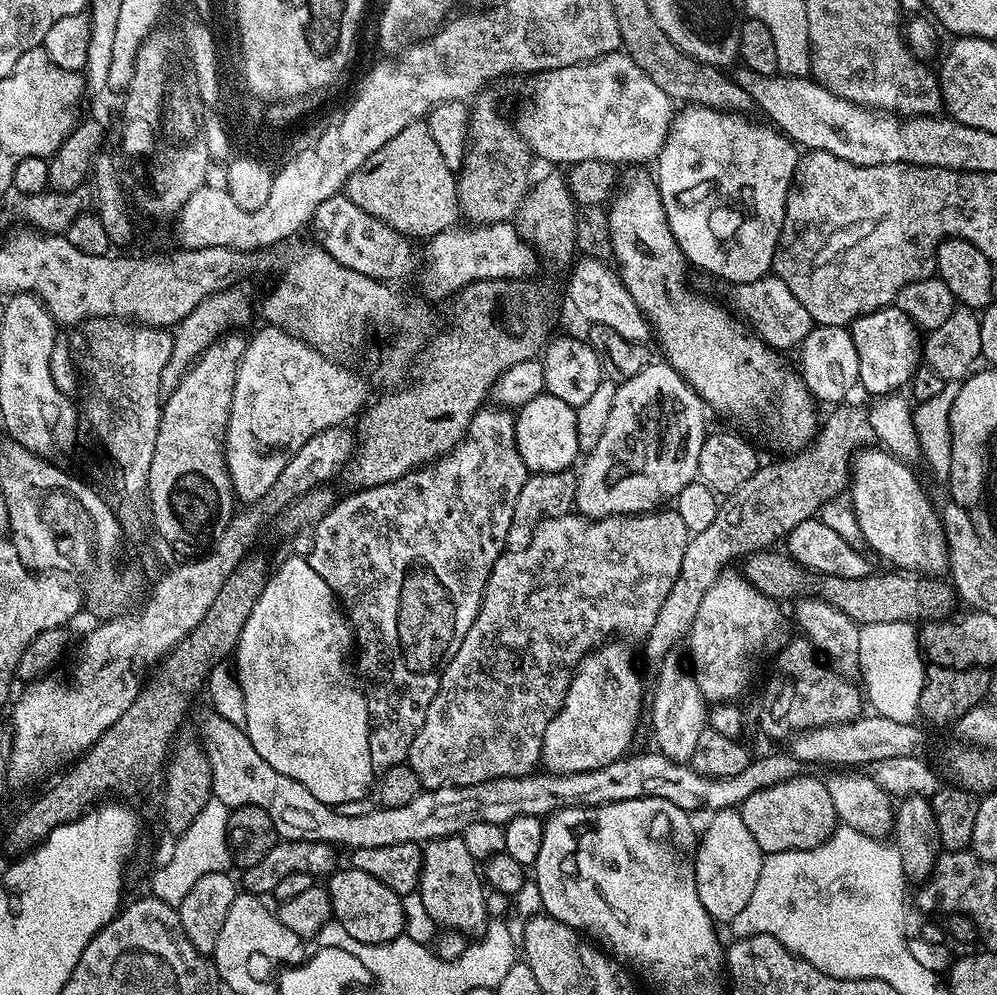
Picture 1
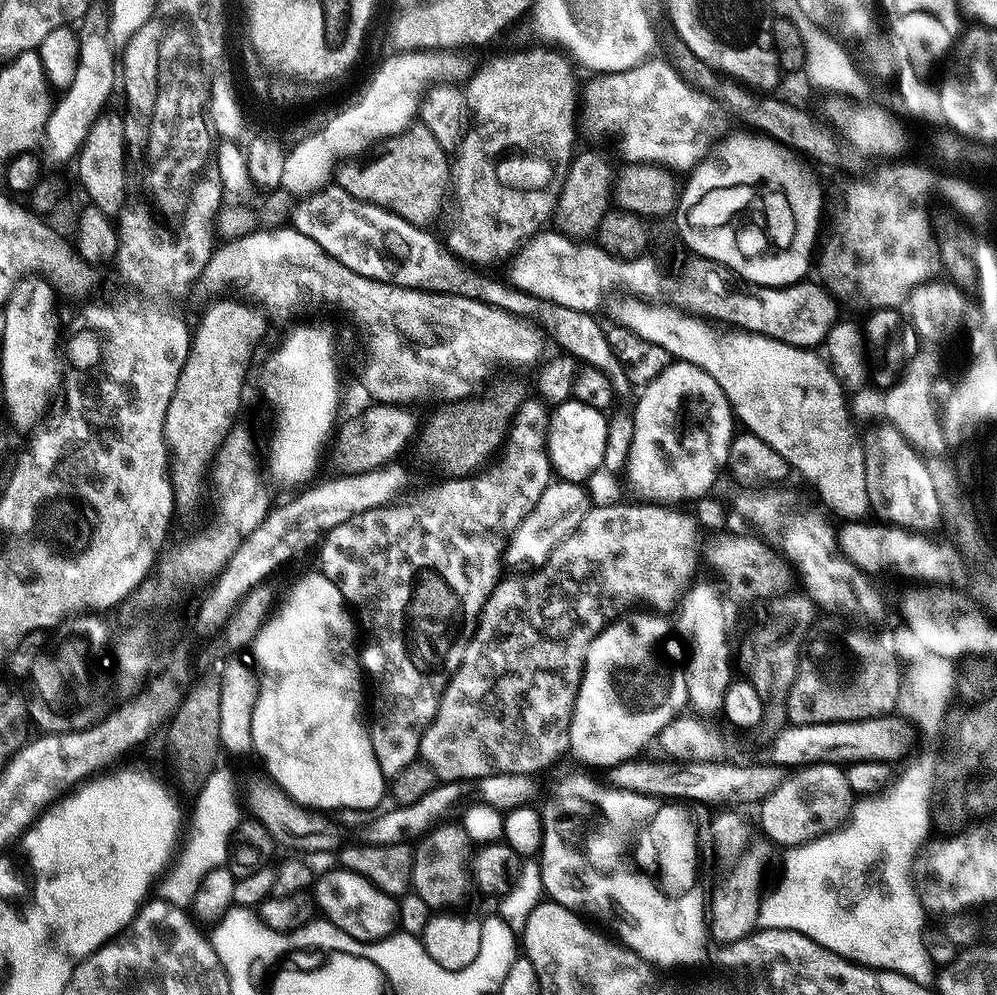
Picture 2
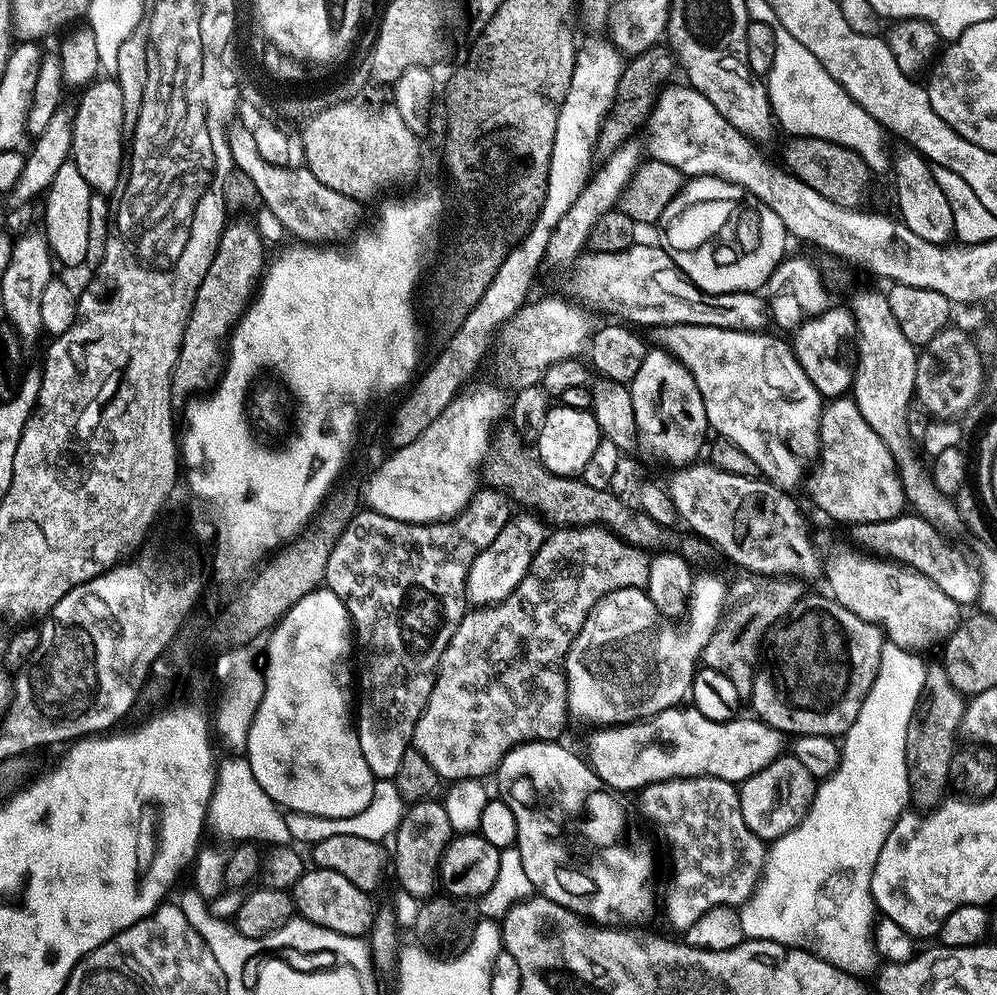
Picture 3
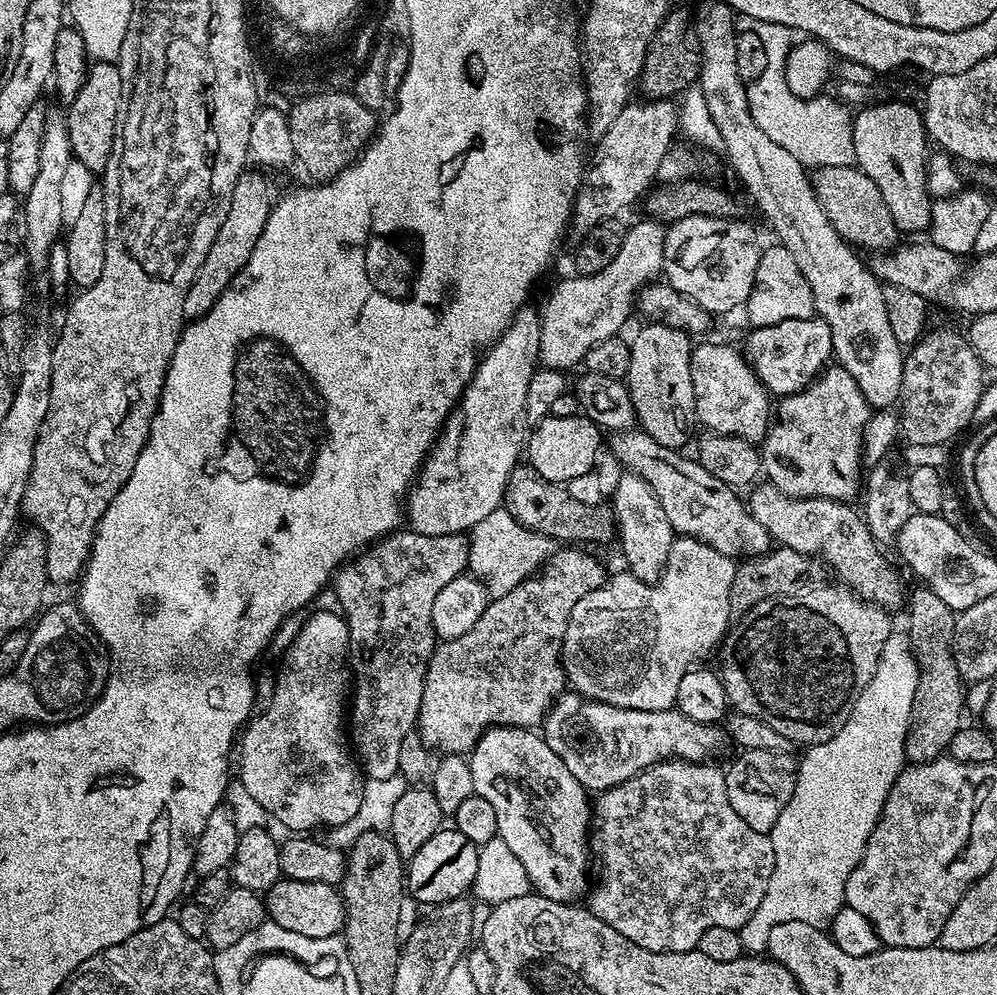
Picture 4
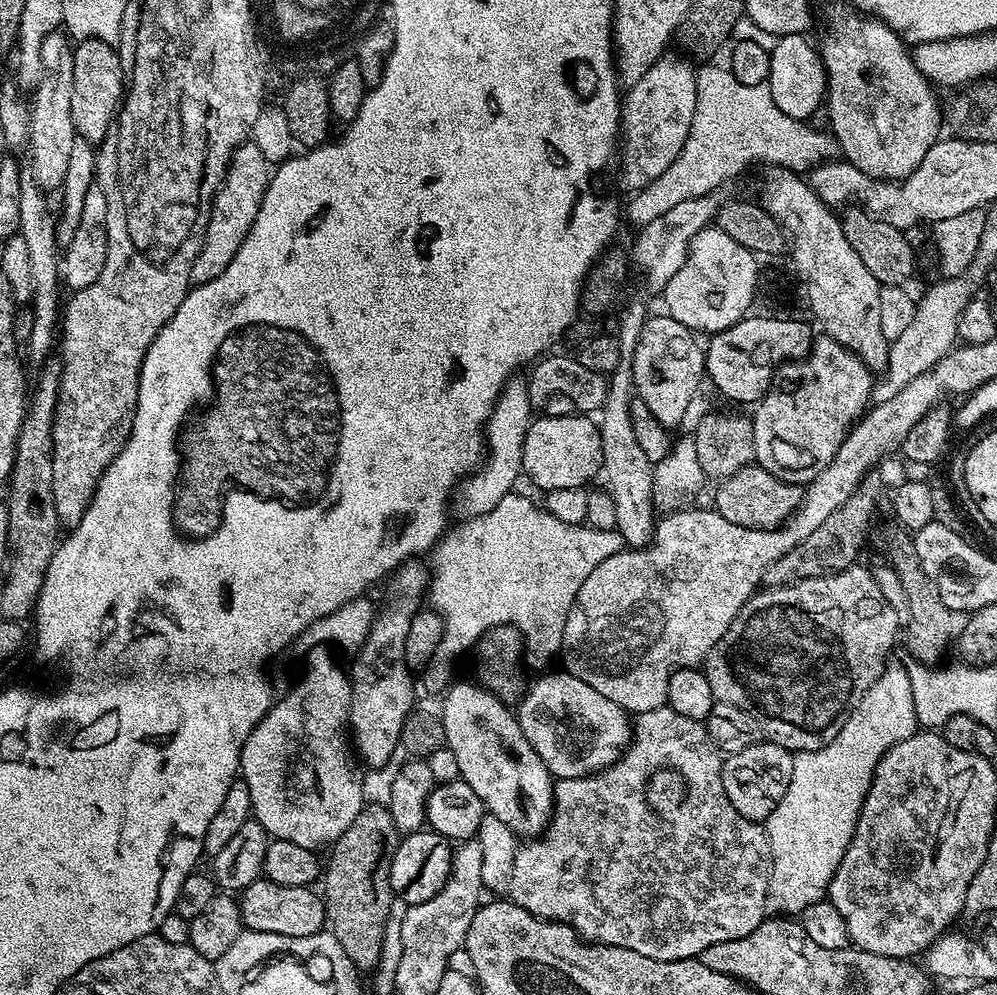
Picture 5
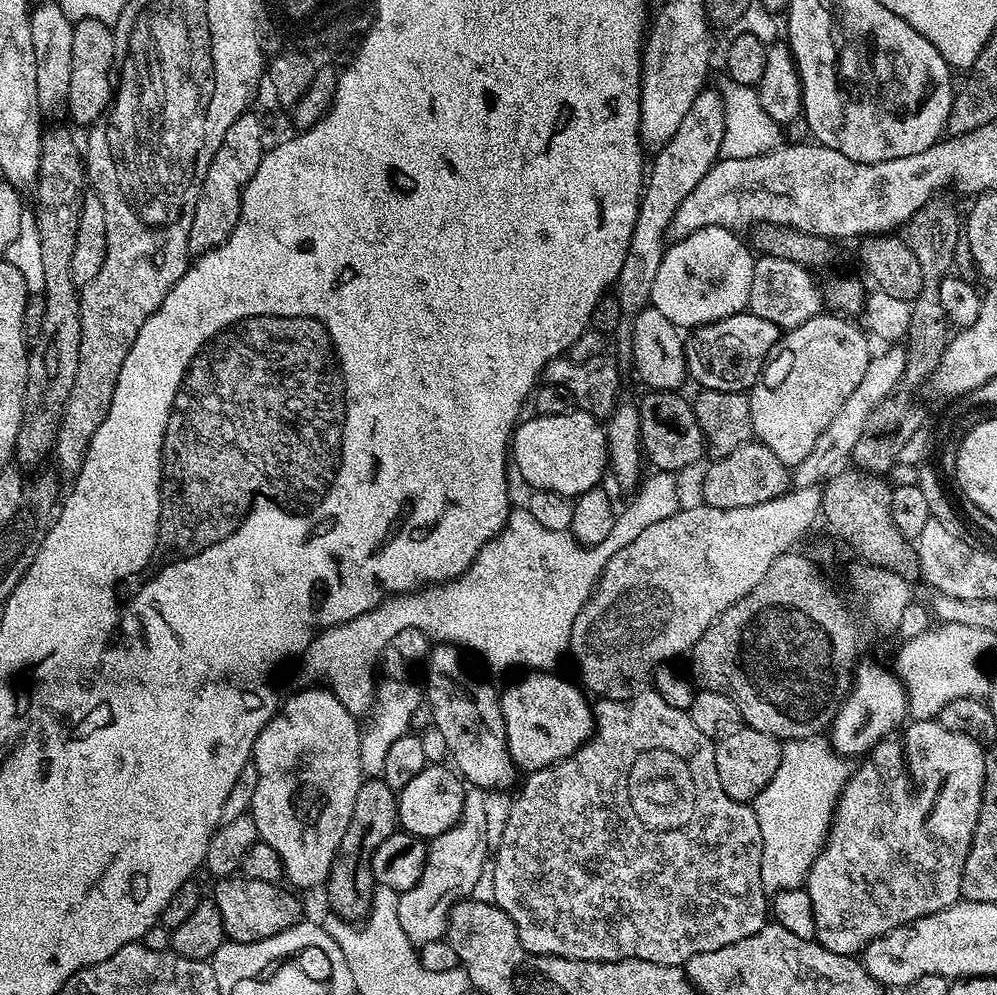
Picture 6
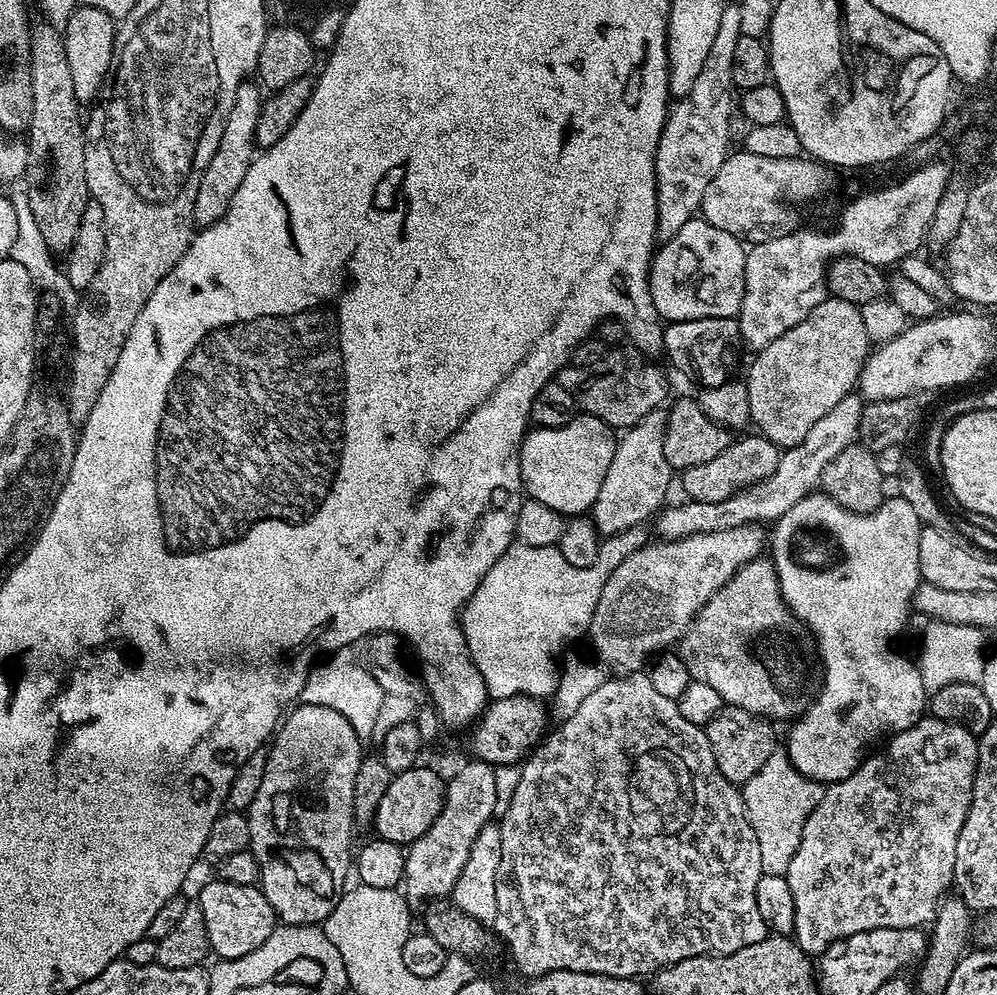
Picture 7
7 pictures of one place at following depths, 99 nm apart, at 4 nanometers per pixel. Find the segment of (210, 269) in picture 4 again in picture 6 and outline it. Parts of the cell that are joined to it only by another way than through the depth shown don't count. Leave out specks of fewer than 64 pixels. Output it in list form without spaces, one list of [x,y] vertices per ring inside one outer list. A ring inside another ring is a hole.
[[[252,110],[244,112],[234,122],[234,126],[226,130],[226,138],[222,138],[222,146],[218,146],[218,154],[214,154],[210,170],[206,170],[202,190],[194,206],[194,222],[190,222],[188,250],[193,257],[202,256],[211,248],[224,244],[234,226],[238,226],[244,187],[250,178],[254,178],[266,151],[266,143],[260,137],[264,128],[254,113]]]

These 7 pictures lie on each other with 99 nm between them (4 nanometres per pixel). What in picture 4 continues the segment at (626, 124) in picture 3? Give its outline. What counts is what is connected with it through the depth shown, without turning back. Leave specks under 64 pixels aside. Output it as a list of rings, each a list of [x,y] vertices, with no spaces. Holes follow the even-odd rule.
[[[674,6],[659,24],[647,47],[643,68],[637,79],[637,91],[647,100],[673,99],[699,79],[701,52],[695,33],[690,28],[690,12]]]

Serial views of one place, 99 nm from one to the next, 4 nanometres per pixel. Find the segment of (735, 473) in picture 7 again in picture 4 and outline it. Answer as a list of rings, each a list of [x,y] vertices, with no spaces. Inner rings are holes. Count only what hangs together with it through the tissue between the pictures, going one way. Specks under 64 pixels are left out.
[[[767,482],[753,487],[748,494],[746,503],[752,516],[766,526],[777,545],[823,560],[831,575],[837,576],[843,587],[851,588],[863,600],[871,600],[888,610],[895,604],[905,603],[906,592],[904,596],[899,574],[880,553],[881,545],[871,536],[864,516],[857,509],[855,512],[851,503],[813,496],[787,496]]]

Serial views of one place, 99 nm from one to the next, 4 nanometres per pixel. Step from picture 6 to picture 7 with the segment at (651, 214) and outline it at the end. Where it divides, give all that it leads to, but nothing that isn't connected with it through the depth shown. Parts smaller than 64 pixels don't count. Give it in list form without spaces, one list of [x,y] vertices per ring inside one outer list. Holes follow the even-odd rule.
[[[730,2],[723,8],[717,37],[710,46],[690,93],[681,97],[669,111],[655,152],[655,192],[658,203],[656,233],[659,241],[669,240],[692,220],[700,209],[706,186],[713,180],[722,162],[730,154],[730,114],[734,112],[732,78],[733,51],[742,35],[741,8]]]

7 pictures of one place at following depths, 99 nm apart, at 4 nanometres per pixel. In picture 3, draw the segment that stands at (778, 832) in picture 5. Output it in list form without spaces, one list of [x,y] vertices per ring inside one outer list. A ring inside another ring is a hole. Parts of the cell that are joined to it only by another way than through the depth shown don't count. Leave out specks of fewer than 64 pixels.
[[[885,642],[882,646],[880,661],[878,662],[878,674],[874,678],[874,682],[870,686],[870,690],[858,710],[858,718],[854,718],[854,722],[848,727],[848,731],[844,733],[842,743],[839,745],[839,763],[837,763],[836,767],[828,776],[823,777],[823,779],[815,785],[812,799],[803,818],[800,819],[785,836],[779,836],[777,840],[771,841],[770,847],[766,852],[764,871],[760,877],[759,884],[756,886],[756,891],[753,892],[752,897],[749,898],[745,904],[739,905],[738,913],[740,912],[740,920],[738,920],[738,927],[747,939],[773,940],[779,944],[788,944],[789,942],[799,941],[796,940],[799,936],[813,936],[813,938],[816,939],[816,946],[814,946],[814,948],[820,958],[827,960],[828,963],[835,965],[836,968],[844,973],[861,974],[860,972],[868,972],[873,967],[872,972],[873,969],[877,967],[878,955],[873,948],[872,929],[874,926],[874,917],[877,915],[878,909],[876,905],[872,903],[870,878],[874,872],[878,854],[882,850],[882,846],[886,842],[886,838],[890,834],[894,822],[900,817],[901,813],[906,810],[910,802],[906,766],[906,732],[907,727],[910,726],[911,718],[917,710],[921,696],[924,693],[924,673],[926,667],[925,660],[923,661],[918,656],[921,655],[918,655],[913,649],[903,648],[891,642]]]

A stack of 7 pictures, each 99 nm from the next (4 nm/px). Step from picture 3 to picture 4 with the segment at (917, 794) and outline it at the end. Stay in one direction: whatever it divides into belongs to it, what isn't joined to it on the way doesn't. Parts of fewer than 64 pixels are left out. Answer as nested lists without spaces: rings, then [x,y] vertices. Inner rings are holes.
[[[930,588],[911,593],[909,624],[906,631],[911,642],[915,664],[919,670],[918,690],[904,743],[905,759],[909,763],[923,764],[943,755],[950,747],[954,734],[962,727],[962,712],[966,708],[964,681],[959,676],[952,654],[957,615],[946,606],[939,593]]]

